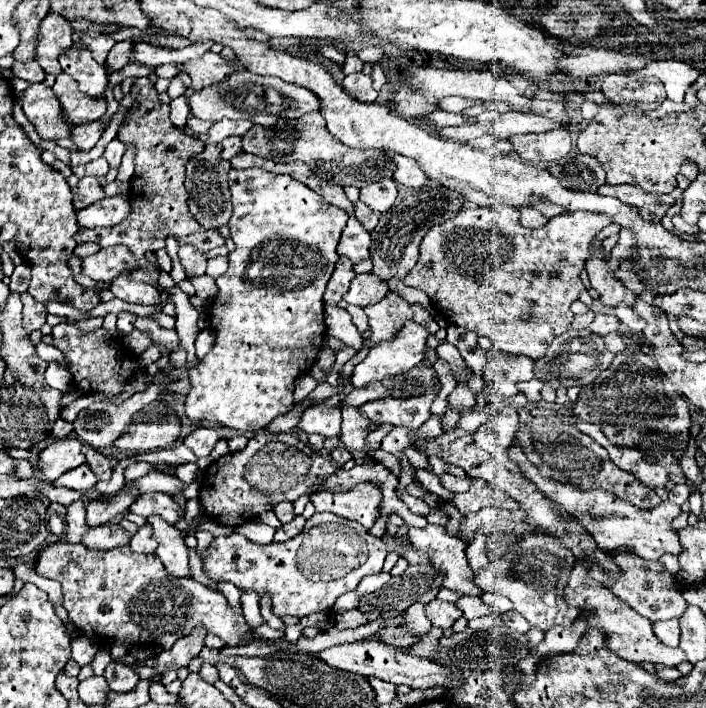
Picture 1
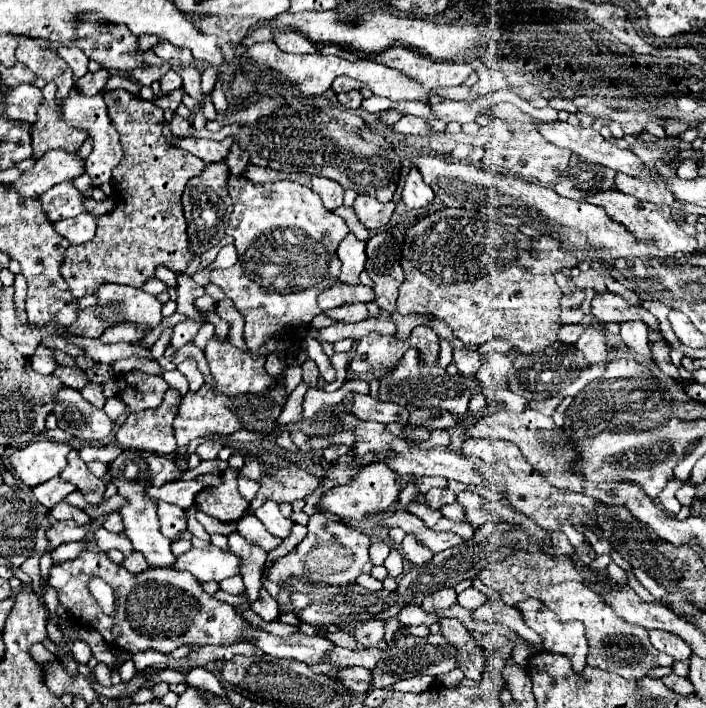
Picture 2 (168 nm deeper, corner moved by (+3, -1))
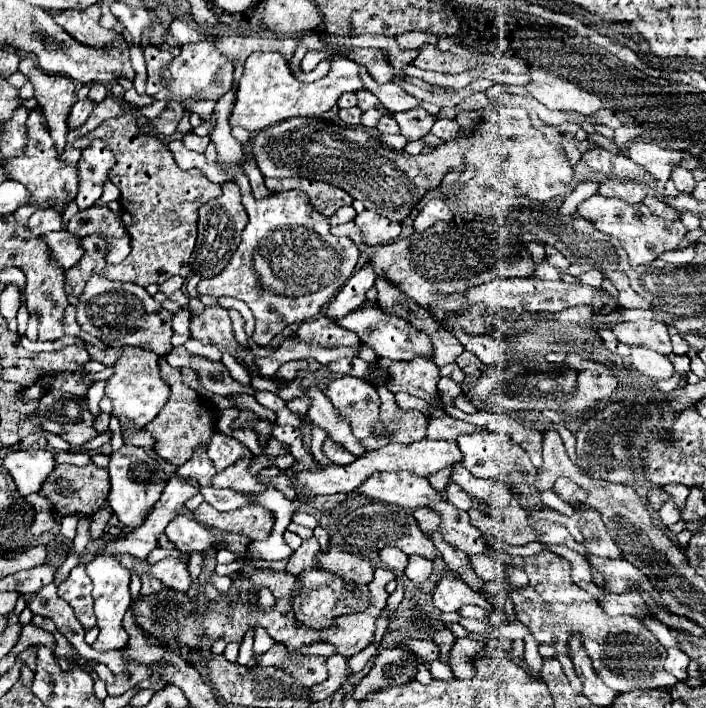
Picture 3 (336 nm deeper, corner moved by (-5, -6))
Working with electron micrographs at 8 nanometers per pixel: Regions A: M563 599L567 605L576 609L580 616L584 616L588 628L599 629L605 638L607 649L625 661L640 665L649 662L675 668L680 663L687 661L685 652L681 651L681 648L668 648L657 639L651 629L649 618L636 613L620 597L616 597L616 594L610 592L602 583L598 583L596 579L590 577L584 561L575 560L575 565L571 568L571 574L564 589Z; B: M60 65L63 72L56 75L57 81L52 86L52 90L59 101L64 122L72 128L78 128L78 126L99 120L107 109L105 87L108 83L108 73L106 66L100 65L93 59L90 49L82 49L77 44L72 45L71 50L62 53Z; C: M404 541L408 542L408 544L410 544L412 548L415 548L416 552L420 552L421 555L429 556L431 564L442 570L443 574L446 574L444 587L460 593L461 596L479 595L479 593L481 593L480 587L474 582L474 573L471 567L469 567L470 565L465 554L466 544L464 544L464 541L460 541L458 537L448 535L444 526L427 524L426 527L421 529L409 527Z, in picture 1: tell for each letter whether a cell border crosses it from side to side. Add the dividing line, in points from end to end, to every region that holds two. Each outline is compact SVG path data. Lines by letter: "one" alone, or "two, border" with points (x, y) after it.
A: one
B: two, border (63, 72), (66, 72), (71, 77), (85, 95), (92, 98), (104, 98)
C: one

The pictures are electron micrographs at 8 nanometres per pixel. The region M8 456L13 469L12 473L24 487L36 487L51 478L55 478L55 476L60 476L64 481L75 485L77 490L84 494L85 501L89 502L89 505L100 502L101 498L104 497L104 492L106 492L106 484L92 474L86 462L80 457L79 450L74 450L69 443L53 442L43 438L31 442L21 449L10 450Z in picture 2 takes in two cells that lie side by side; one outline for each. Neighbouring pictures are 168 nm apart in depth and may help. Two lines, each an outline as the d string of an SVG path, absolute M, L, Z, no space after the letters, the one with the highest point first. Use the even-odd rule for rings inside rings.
M43 438L21 449L8 452L12 473L24 487L36 487L55 476L68 464L68 453L73 450L66 442Z
M72 450L68 453L68 464L61 470L60 478L76 486L77 490L85 496L89 505L97 504L106 492L106 484L96 478L88 468L86 462L80 457L79 450Z

